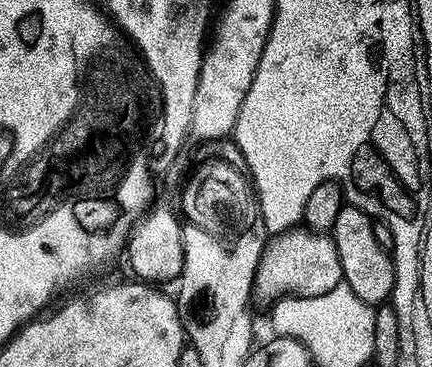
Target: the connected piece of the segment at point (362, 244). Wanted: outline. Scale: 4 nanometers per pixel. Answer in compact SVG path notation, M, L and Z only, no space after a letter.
M344 203L341 214L333 222L329 235L337 246L337 258L341 258L343 282L352 288L354 294L372 306L380 306L392 299L395 290L395 261L392 253L377 242L372 217L359 208Z

